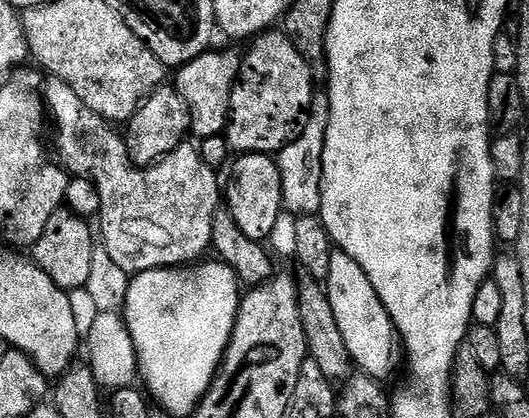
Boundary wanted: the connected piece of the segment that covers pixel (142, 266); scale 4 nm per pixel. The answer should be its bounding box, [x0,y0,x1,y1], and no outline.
[41,79,221,275]

